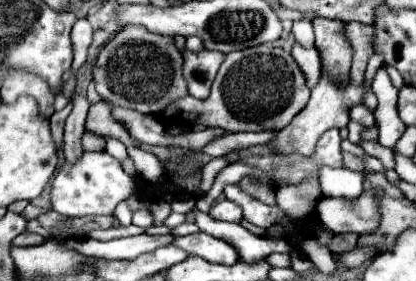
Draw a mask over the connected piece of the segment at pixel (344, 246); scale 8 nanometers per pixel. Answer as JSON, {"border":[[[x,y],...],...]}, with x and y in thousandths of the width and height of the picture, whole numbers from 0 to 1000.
{"border":[[[810,833],[796,861],[796,897],[810,897],[810,904],[825,904],[825,897],[844,897],[858,883],[858,854],[863,854],[863,833]]]}

